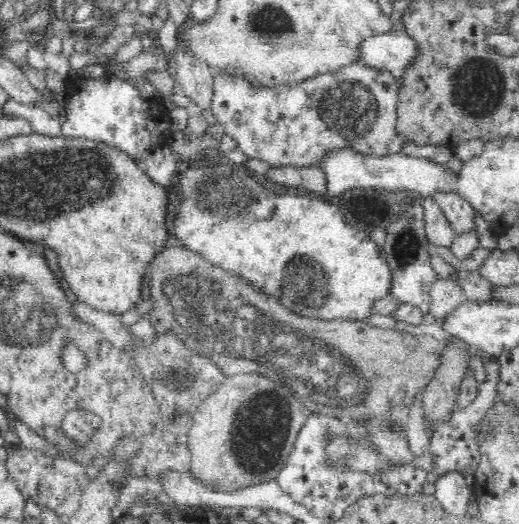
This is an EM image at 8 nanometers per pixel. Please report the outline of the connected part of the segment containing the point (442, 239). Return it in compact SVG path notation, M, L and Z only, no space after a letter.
M429 197L422 198L421 205L423 221L425 221L423 222L423 230L428 243L431 244L433 249L437 246L439 246L439 248L449 248L451 244L453 244L456 232L451 224L447 221L444 212L439 208L439 206L437 206L437 203Z

